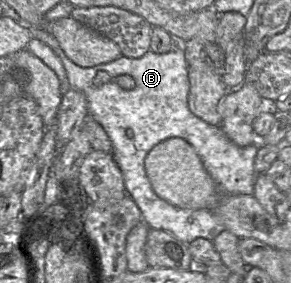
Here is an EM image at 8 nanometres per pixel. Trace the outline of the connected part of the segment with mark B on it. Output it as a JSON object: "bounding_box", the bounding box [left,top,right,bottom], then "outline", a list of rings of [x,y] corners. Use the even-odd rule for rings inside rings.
{"bounding_box":[24,22,259,244],"outline":[[[24,22],[24,26],[29,29],[33,38],[45,43],[60,58],[71,88],[84,93],[88,102],[88,113],[103,127],[112,143],[112,155],[122,173],[126,193],[140,209],[143,221],[148,227],[166,231],[185,244],[189,244],[197,238],[213,241],[224,231],[225,226],[221,219],[211,211],[207,209],[180,209],[158,197],[151,187],[144,168],[145,157],[155,145],[168,138],[179,137],[186,140],[195,149],[219,192],[227,195],[253,195],[254,193],[257,177],[254,170],[254,159],[258,151],[259,142],[256,141],[255,144],[240,147],[233,143],[219,126],[211,126],[192,114],[188,107],[189,66],[186,63],[183,47],[173,47],[165,54],[156,54],[148,51],[142,57],[134,59],[121,55],[112,62],[84,68],[78,66],[66,56],[53,35],[42,29],[34,28],[26,22]],[[99,72],[105,73],[108,81],[101,85],[96,85],[94,78]]]}

